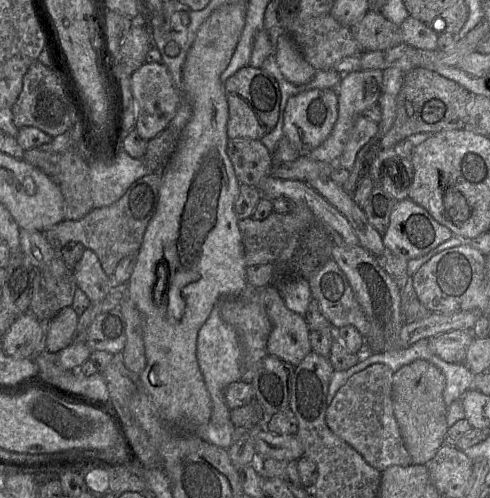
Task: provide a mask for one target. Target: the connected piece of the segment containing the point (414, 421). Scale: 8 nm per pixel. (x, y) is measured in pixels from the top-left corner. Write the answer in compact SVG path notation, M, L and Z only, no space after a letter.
M416 359L393 373L394 415L412 464L427 465L445 443L447 406L443 400L446 380L443 372L427 360Z

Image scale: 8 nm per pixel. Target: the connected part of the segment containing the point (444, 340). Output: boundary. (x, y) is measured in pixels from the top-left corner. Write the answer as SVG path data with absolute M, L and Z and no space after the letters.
M452 330L429 338L429 349L448 363L463 363L474 336L467 330Z

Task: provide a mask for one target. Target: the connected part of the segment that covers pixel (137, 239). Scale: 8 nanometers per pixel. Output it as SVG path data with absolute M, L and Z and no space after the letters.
M151 172L143 176L115 203L94 208L78 220L64 219L45 230L43 233L46 240L55 250L60 250L72 241L81 243L97 254L103 271L109 277L112 276L122 258L139 250L146 227L156 210L161 181L161 172Z

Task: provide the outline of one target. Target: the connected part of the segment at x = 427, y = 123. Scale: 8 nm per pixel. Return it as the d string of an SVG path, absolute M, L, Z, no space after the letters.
M426 68L405 72L401 89L396 96L396 118L391 129L380 140L380 150L394 148L399 142L415 134L466 128L472 97L461 85L437 72Z

